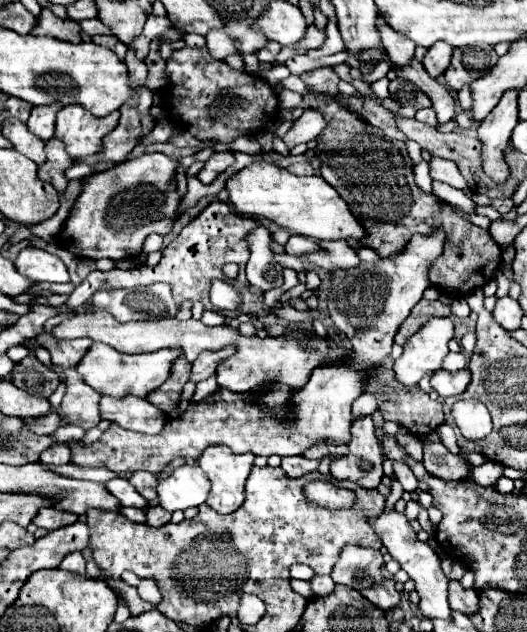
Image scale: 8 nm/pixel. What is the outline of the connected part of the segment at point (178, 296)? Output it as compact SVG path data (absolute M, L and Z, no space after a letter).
M211 202L205 210L199 212L197 218L193 218L183 230L181 234L169 244L165 250L163 250L163 256L161 256L161 262L153 268L145 268L145 266L139 266L139 268L131 268L131 270L109 270L109 272L101 272L101 270L95 270L91 272L71 294L69 294L69 300L67 300L67 306L69 308L79 308L81 304L89 302L89 296L93 296L93 292L97 292L97 288L101 288L101 284L107 280L109 284L113 284L113 288L135 288L135 286L149 286L149 284L155 284L155 282L167 282L171 286L171 292L173 292L173 300L177 306L181 306L183 302L201 302L205 310L213 310L211 302L209 302L209 288L211 288L211 280L213 278L221 278L225 280L223 276L223 266L229 264L229 262L235 262L239 264L239 276L235 280L227 280L231 284L237 284L239 292L242 294L243 303L241 308L236 311L229 311L229 317L234 317L237 312L252 313L257 319L264 323L265 332L267 336L277 336L279 334L279 328L277 324L289 324L289 328L293 332L307 332L307 334L313 334L313 324L311 322L285 322L283 318L275 316L273 312L269 314L264 313L264 296L263 293L253 294L249 290L249 282L243 274L243 270L246 268L246 264L249 260L250 252L248 250L248 244L243 240L243 236L253 230L257 226L257 222L249 216L237 216L233 212L233 208L229 208L225 202Z

